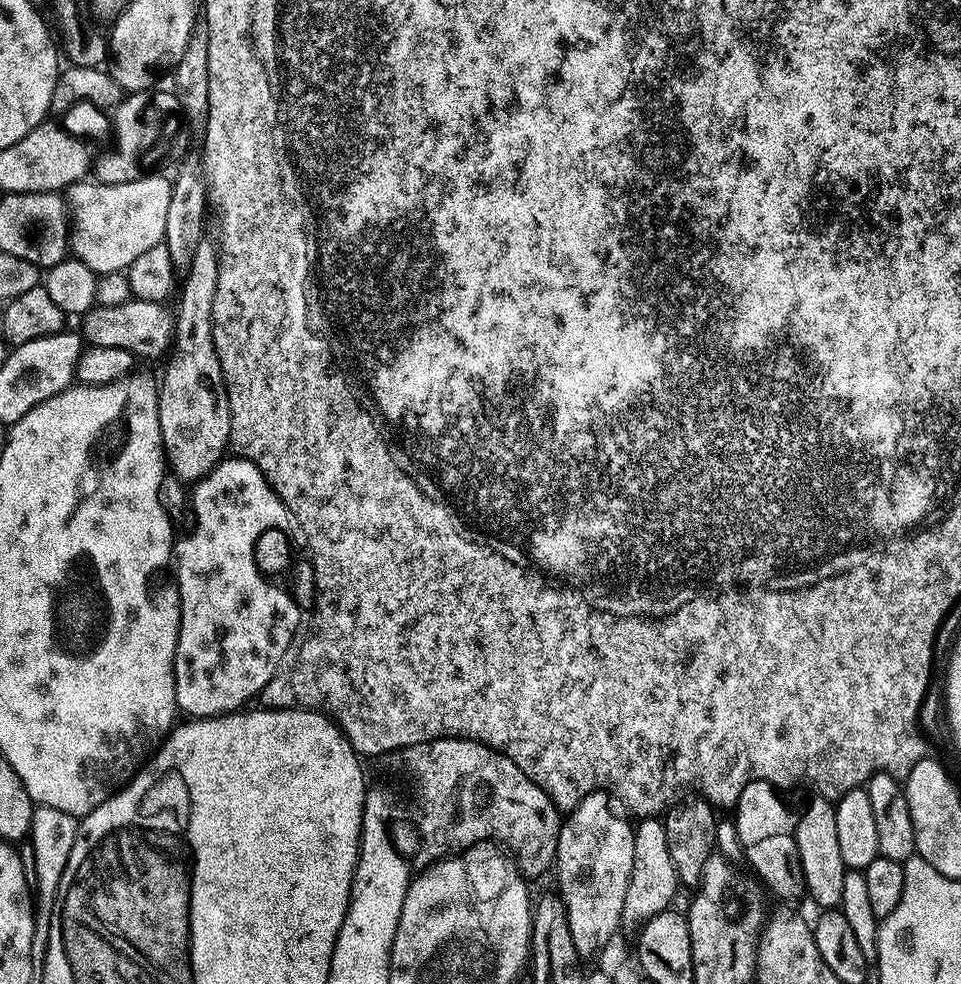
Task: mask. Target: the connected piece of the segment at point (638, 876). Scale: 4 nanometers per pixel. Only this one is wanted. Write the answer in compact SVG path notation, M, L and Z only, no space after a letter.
M644 818L634 828L634 866L630 870L630 882L626 886L626 902L622 906L625 925L643 926L650 918L673 907L678 881L674 862L670 858L670 846L666 846L666 830L656 818Z

